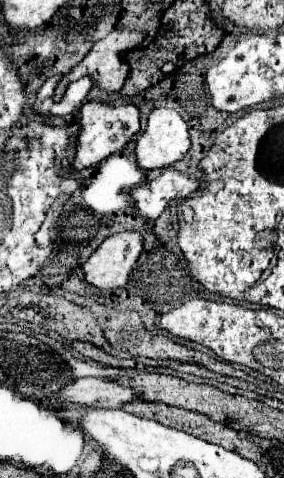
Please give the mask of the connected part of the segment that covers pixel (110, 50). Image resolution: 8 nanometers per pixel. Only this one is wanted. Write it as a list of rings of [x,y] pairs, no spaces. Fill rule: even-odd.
[[[115,28],[117,32],[111,32],[111,34],[107,34],[105,38],[101,38],[99,42],[95,42],[93,44],[93,48],[91,48],[91,52],[77,64],[77,68],[73,68],[69,74],[65,74],[63,76],[63,80],[59,82],[59,86],[57,86],[57,96],[53,96],[53,100],[61,100],[61,96],[63,96],[63,92],[65,92],[65,88],[67,88],[67,84],[69,82],[73,82],[73,80],[79,80],[81,76],[91,76],[93,78],[93,82],[97,84],[97,86],[101,86],[101,88],[105,88],[107,92],[113,92],[113,90],[121,90],[123,88],[123,84],[125,84],[125,80],[127,80],[127,74],[129,74],[129,66],[127,66],[127,62],[125,62],[125,52],[127,50],[131,50],[131,48],[135,48],[141,40],[143,40],[143,32],[139,30],[133,30],[133,28]]]

